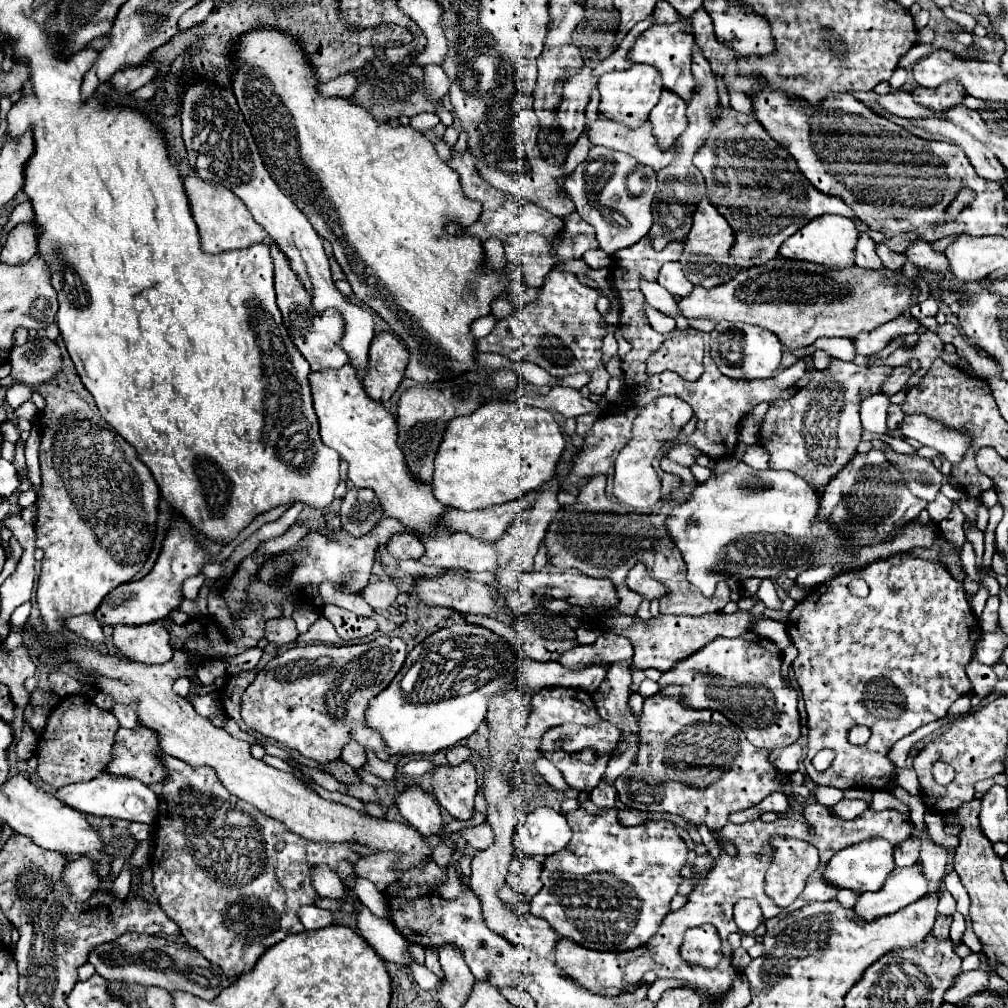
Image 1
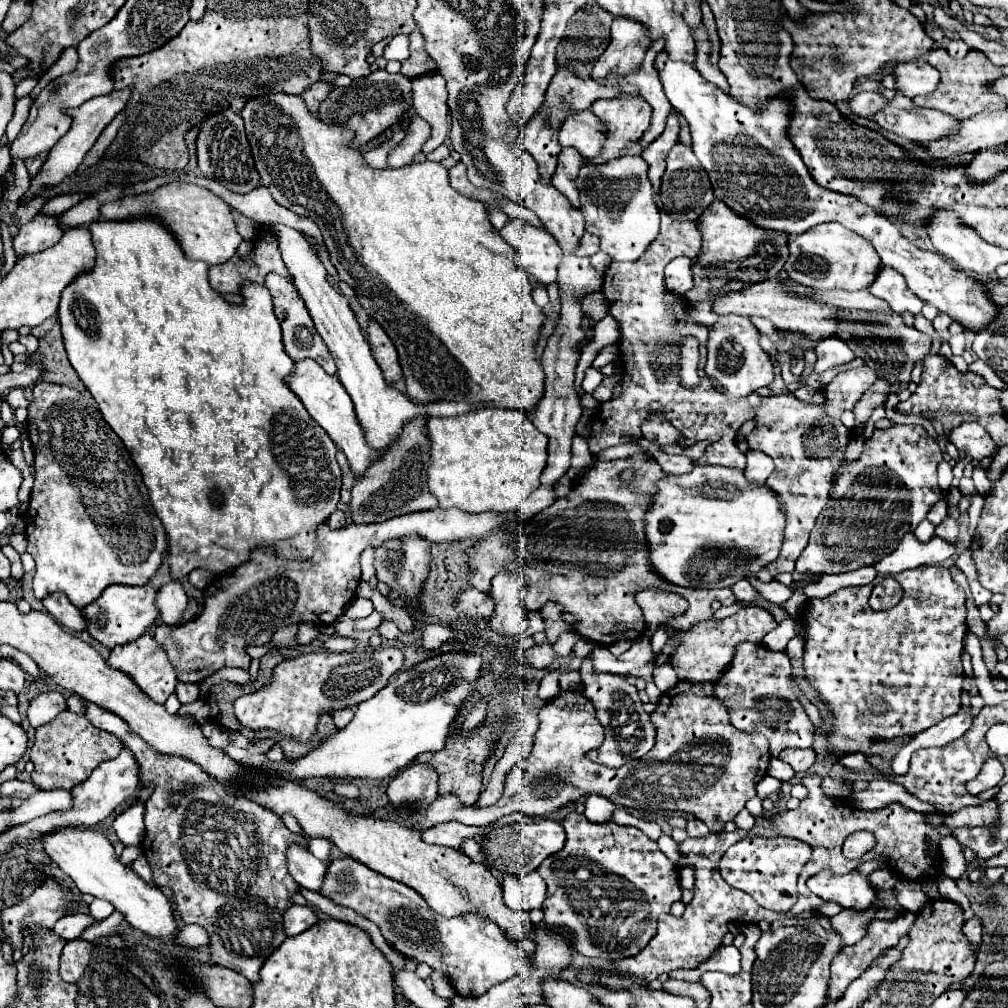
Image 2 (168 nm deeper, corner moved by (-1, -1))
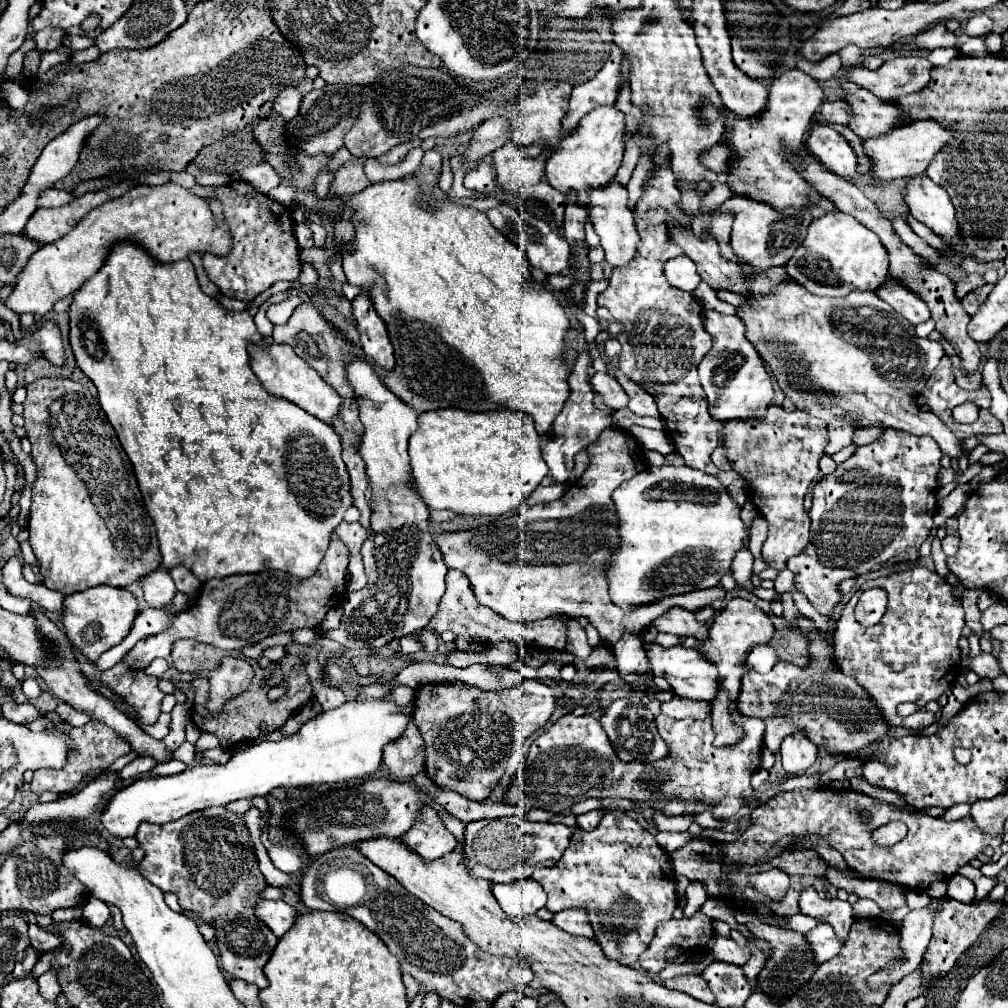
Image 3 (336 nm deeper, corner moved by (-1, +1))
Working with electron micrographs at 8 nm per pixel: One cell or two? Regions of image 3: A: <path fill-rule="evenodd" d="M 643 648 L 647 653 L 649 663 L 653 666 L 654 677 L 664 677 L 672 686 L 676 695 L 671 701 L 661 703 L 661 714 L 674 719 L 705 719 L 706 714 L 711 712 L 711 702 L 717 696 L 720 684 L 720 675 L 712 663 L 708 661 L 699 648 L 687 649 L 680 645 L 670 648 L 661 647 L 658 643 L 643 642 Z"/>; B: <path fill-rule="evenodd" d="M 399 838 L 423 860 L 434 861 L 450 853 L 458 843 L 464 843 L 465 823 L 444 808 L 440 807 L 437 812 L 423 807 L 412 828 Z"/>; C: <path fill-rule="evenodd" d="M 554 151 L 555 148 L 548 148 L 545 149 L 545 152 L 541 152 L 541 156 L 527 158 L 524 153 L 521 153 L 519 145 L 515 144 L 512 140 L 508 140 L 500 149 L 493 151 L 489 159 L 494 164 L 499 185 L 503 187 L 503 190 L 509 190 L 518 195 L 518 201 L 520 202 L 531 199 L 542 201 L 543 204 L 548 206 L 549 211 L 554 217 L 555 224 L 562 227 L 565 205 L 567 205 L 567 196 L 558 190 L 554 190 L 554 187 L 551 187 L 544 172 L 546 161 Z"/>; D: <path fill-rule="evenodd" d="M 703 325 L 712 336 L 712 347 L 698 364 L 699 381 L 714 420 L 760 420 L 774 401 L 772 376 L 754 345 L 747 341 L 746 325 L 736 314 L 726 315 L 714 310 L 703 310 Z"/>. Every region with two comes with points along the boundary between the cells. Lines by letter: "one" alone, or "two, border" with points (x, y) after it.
A: two, border (676, 696), (693, 699), (710, 702)
B: two, border (439, 812), (441, 821), (458, 842)
C: one
D: one

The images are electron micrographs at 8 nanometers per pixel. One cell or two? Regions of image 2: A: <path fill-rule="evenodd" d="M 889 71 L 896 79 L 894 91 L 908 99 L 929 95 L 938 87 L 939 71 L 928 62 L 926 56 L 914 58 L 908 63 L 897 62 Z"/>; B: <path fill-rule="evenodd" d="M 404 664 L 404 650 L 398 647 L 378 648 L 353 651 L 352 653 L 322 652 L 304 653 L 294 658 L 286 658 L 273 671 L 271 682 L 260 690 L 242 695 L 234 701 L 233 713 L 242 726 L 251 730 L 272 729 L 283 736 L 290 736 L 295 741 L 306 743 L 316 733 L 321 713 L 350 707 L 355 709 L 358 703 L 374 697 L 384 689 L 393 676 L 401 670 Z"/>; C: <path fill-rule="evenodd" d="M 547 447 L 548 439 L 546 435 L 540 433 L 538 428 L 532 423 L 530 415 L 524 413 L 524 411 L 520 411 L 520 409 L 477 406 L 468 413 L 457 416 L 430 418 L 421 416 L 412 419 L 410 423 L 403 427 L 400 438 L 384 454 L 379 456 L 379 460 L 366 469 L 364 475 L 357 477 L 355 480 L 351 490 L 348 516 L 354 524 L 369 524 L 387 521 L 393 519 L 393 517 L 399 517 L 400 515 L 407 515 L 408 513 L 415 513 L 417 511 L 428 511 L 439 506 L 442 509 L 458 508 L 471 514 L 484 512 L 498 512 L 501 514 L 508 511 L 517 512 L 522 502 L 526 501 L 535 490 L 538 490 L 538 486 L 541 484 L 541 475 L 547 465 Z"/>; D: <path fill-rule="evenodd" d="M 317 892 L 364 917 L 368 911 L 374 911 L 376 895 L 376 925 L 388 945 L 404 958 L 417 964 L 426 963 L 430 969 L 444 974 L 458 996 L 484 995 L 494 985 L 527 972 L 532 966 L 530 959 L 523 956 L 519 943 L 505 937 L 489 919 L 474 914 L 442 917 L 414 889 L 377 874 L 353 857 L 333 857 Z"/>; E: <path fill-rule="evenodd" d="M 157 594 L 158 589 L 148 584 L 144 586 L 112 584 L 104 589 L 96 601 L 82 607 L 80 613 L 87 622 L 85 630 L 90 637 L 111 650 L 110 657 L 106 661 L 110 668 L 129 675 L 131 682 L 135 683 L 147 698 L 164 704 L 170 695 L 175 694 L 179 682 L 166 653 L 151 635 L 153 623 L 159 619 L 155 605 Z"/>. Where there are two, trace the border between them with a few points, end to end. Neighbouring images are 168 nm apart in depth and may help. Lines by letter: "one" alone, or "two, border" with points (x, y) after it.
A: one
B: one
C: two, border (427, 418), (424, 427), (430, 444), (426, 482), (427, 488), (437, 501), (438, 506)
D: one
E: two, border (150, 631), (144, 632), (124, 645), (117, 645), (111, 650)

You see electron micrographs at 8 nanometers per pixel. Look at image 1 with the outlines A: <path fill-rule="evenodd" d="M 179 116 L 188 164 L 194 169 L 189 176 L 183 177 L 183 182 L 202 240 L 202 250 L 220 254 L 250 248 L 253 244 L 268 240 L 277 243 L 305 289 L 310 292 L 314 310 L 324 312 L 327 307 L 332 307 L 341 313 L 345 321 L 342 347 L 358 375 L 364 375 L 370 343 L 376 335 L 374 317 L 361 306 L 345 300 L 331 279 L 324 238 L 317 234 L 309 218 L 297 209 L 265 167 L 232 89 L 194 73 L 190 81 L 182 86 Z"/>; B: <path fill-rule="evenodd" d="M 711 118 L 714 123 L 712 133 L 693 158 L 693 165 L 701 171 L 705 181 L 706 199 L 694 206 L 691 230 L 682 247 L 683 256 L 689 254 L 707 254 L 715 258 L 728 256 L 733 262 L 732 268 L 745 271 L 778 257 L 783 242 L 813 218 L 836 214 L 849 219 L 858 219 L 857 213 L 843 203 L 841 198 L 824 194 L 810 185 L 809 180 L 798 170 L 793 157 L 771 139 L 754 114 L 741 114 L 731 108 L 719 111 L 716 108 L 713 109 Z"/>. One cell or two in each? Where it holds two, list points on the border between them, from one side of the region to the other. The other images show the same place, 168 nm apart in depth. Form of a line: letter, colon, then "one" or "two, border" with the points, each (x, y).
A: two, border (193, 172), (205, 180), (220, 183), (232, 191), (264, 229), (268, 239)
B: two, border (706, 198), (725, 220), (733, 234), (732, 243), (728, 247), (728, 255)

